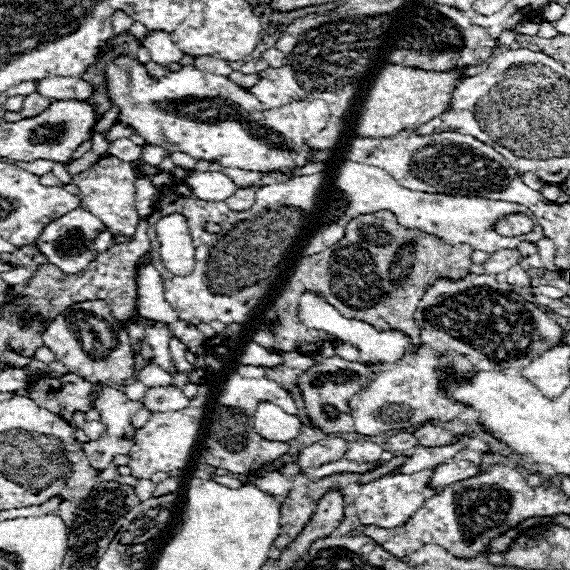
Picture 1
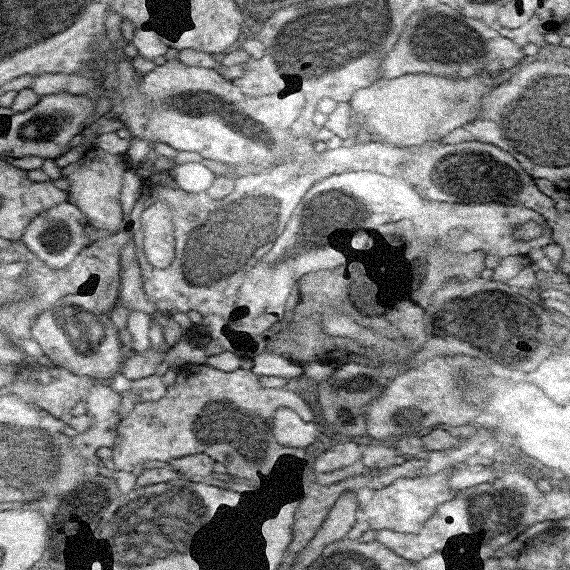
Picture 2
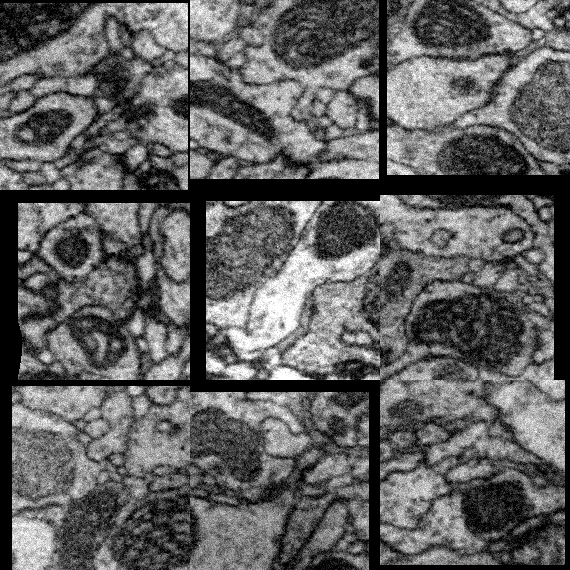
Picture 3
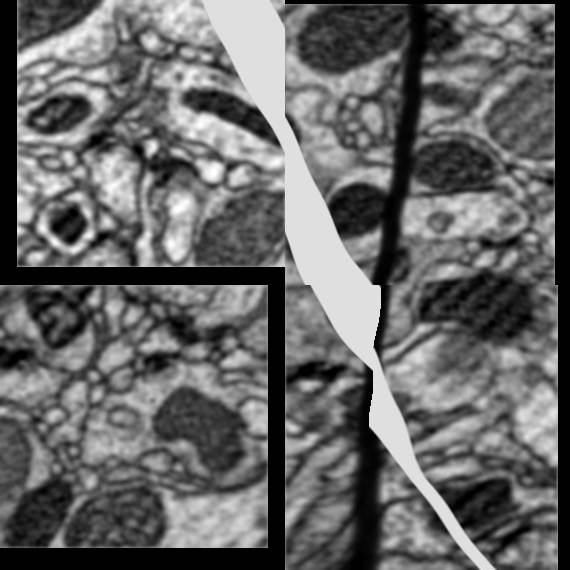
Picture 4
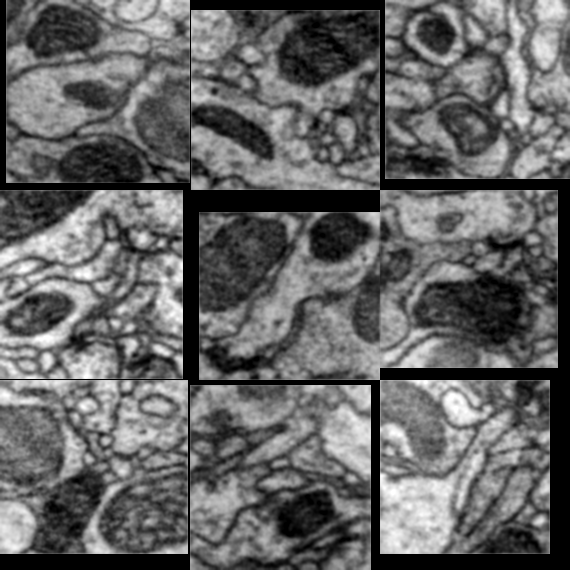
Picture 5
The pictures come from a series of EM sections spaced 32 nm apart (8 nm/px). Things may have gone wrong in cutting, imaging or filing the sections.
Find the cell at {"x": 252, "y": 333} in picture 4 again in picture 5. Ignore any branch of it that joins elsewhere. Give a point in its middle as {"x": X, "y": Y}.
{"x": 377, "y": 331}

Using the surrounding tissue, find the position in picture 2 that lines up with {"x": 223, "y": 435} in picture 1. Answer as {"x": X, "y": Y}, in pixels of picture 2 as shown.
{"x": 243, "y": 444}

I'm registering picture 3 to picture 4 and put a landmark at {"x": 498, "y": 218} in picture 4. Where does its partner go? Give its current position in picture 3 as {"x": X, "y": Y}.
{"x": 502, "y": 235}

